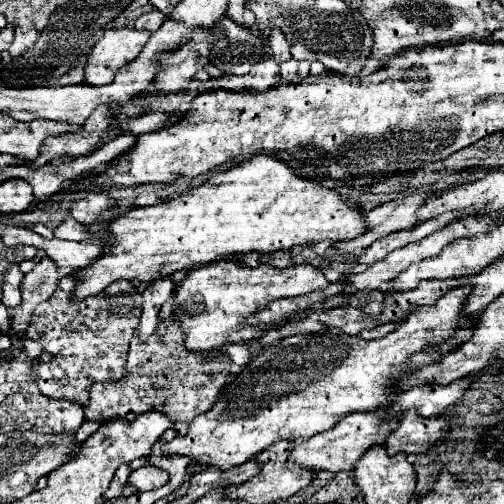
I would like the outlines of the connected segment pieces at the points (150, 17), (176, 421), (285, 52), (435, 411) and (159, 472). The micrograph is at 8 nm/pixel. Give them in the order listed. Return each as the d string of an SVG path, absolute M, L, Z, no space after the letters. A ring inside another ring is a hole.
M153 9L149 13L143 13L141 17L135 19L135 27L137 29L149 29L149 31L157 31L157 27L161 27L161 23L165 21L165 15L161 15L161 11Z
M173 317L163 335L153 333L147 341L139 341L139 335L135 335L131 339L131 349L127 355L127 375L121 381L107 381L107 383L97 383L91 387L89 391L89 405L83 407L87 421L99 421L99 423L107 423L109 419L129 419L129 407L159 407L161 401L161 409L171 407L171 411L167 413L167 419L173 423L175 436L185 435L188 432L188 425L196 417L197 413L205 413L207 407L215 401L215 397L219 395L221 387L229 381L231 377L231 359L229 355L225 355L219 349L213 351L189 351L183 345L185 335L181 333L181 325L177 323L177 319Z
M273 27L271 29L271 35L269 35L269 47L273 51L273 57L283 63L287 59L291 59L291 53L289 53L289 41L285 39L285 35L281 33L279 27Z
M471 377L453 381L449 385L423 385L423 387L415 387L409 393L401 393L399 401L397 401L397 409L399 411L417 411L417 415L421 417L437 417L441 415L449 405L457 403L465 391L465 387L471 383Z
M145 465L137 471L133 471L129 477L129 482L137 491L151 491L161 485L165 485L169 480L169 474L159 467Z

